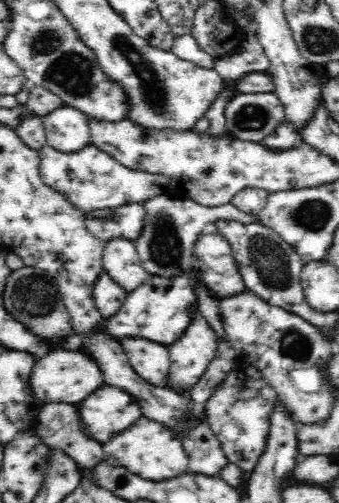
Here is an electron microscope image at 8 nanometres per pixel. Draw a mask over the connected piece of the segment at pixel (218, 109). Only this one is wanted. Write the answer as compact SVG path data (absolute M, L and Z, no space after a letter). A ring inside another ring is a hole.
M227 81L227 85L222 89L220 96L217 96L207 113L197 121L193 131L208 133L209 135L228 135L225 123L225 105L236 95L231 88L233 83L235 81Z

